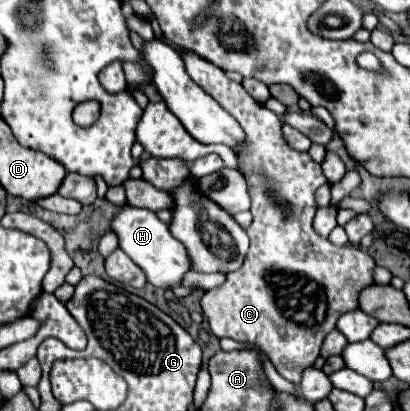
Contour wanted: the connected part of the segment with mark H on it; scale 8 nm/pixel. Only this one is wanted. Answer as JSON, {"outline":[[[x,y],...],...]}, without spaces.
{"outline":[[[123,204],[119,212],[111,218],[111,230],[119,238],[119,248],[145,272],[147,282],[151,282],[157,288],[169,288],[177,286],[187,270],[191,270],[191,264],[187,260],[185,246],[175,240],[169,232],[169,226],[157,218],[153,210],[137,208],[133,204]]]}

